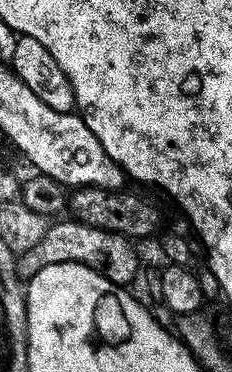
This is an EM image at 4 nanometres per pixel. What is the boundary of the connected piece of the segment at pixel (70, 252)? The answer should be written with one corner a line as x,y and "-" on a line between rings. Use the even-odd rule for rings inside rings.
74,218
66,219
55,222
60,222
60,224
52,223
47,229
45,238
41,238
41,242
37,242
37,246
33,246
33,250
25,250
18,257
17,267
20,276
33,277
45,266
54,264
84,264
97,270
115,284
130,285
130,280
139,272
139,256
135,253
136,245
128,237
118,236
115,232
94,228

